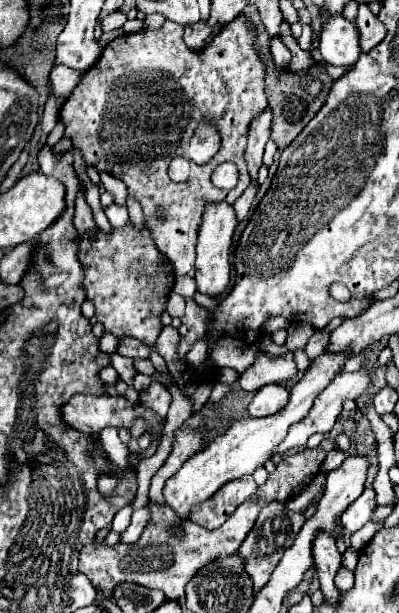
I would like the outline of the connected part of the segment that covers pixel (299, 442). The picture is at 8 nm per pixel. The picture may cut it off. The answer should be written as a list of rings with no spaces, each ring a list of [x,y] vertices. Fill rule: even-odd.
[[[365,370],[337,374],[337,378],[333,378],[333,382],[317,396],[317,402],[313,404],[313,408],[309,410],[309,414],[301,422],[295,422],[295,426],[289,426],[289,432],[287,432],[285,440],[281,442],[281,446],[277,446],[277,452],[283,454],[283,452],[287,452],[291,448],[303,448],[307,444],[307,438],[313,436],[313,434],[317,434],[317,432],[327,434],[333,428],[337,416],[341,414],[343,402],[345,400],[357,400],[367,390],[367,386],[369,386],[369,372],[365,372]]]

